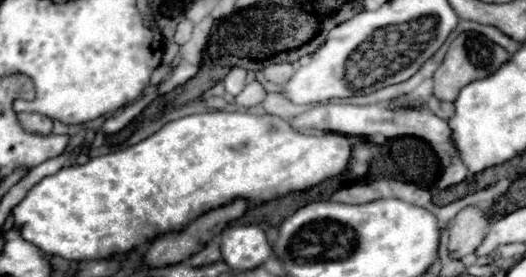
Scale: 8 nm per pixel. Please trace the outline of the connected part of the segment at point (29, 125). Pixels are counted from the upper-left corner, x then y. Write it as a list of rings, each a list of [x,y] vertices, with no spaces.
[[[19,113],[19,123],[27,133],[35,135],[51,135],[53,129],[53,121],[39,113]]]

